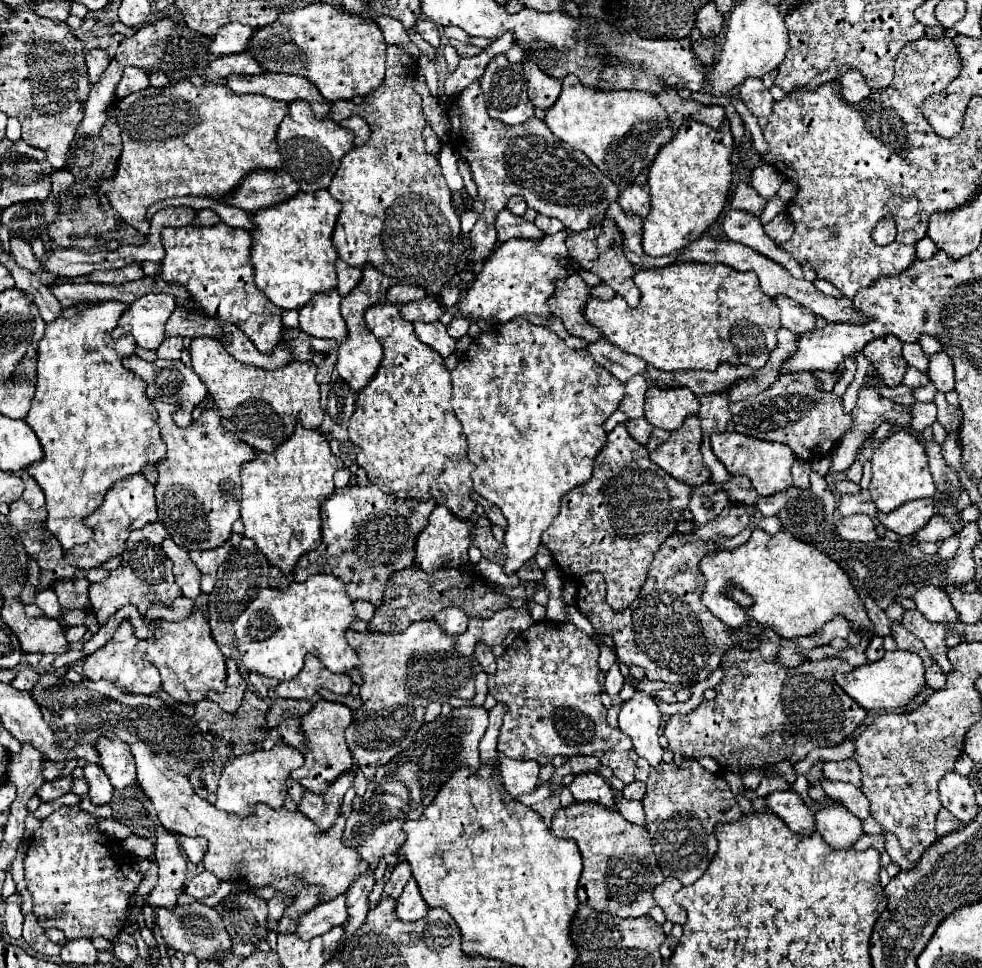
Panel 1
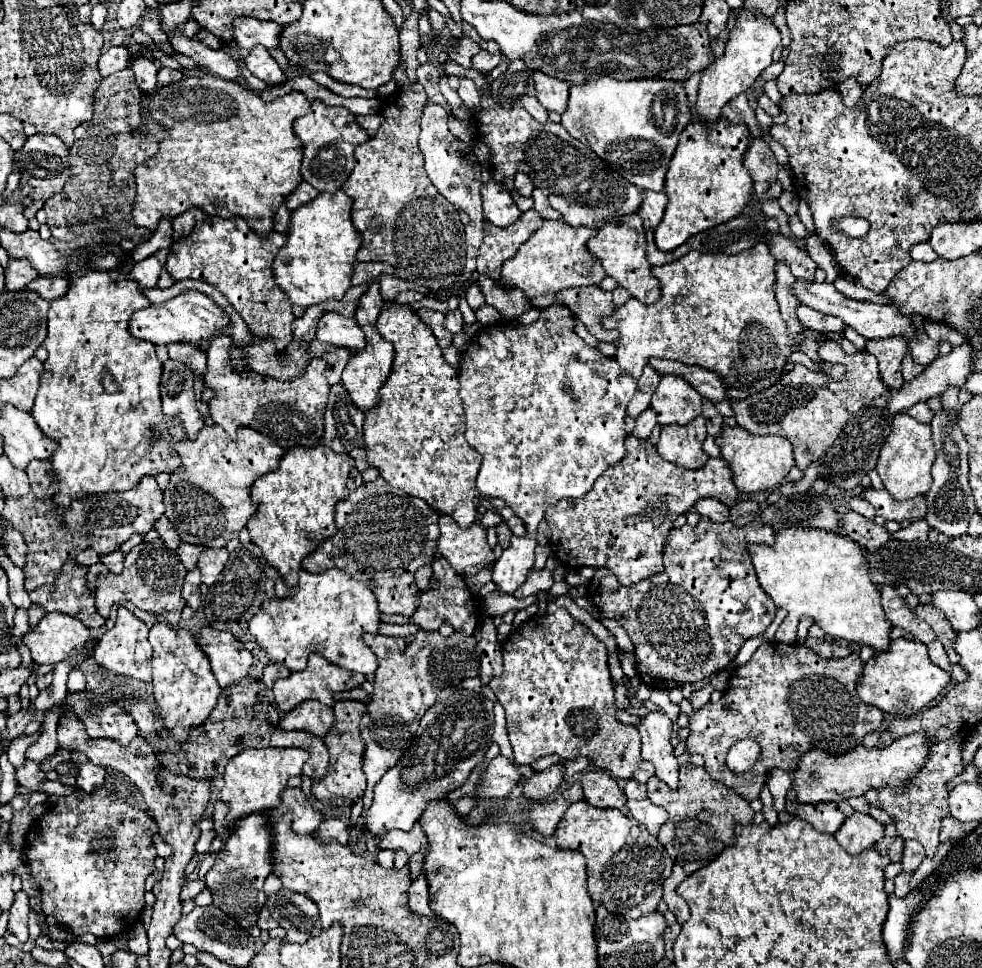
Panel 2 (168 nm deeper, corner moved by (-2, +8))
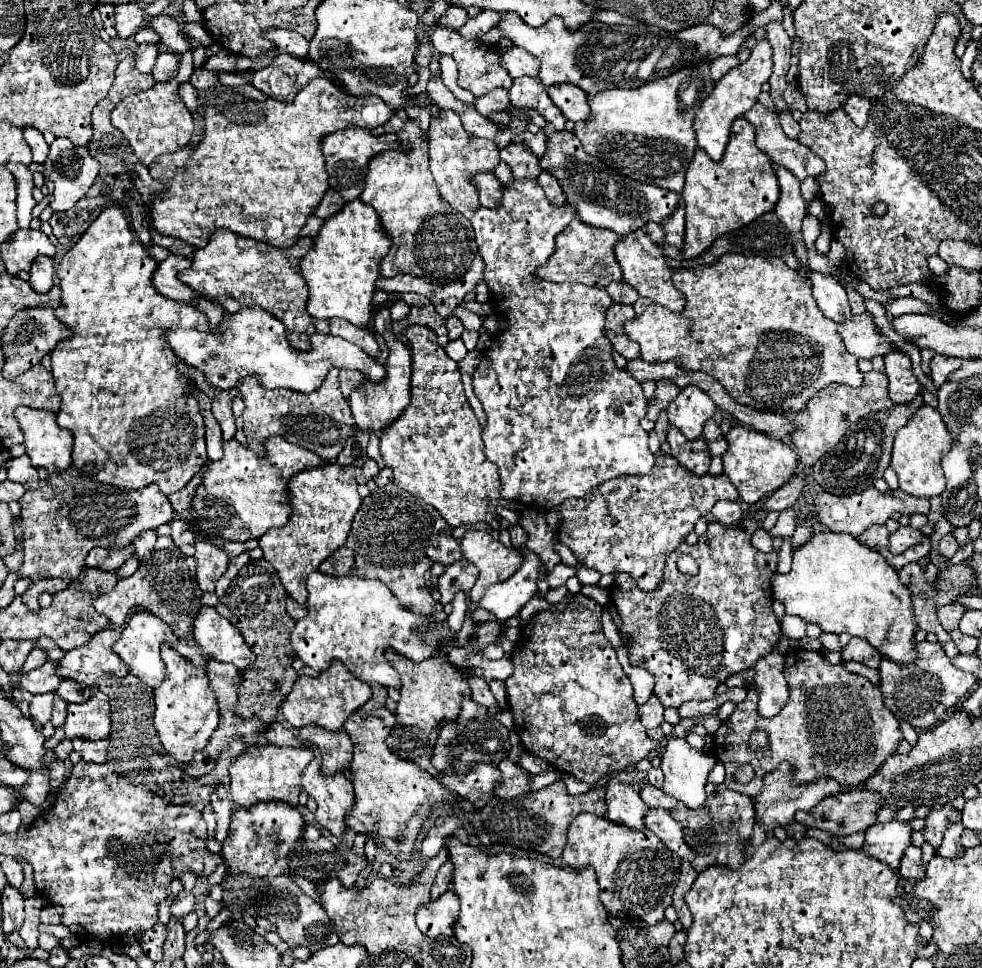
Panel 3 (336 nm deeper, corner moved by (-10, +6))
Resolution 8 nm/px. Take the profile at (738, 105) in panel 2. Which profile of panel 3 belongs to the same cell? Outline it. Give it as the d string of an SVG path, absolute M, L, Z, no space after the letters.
M756 103L750 111L746 111L744 119L756 127L756 145L768 153L774 163L784 165L798 179L818 177L826 173L822 159L816 157L800 141L788 139L780 127L778 115L762 103Z

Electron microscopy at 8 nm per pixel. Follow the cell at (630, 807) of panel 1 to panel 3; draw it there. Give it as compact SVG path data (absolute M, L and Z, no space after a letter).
M650 809L648 815L644 817L644 823L646 823L646 827L652 833L658 835L658 839L670 851L674 851L678 857L682 857L686 861L694 861L694 851L684 841L682 825L678 821L674 821L668 811L664 811L664 809Z

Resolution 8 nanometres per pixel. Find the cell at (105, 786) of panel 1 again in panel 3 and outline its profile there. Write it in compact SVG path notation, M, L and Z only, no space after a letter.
M74 739L74 751L78 751L82 755L84 761L90 763L106 763L106 751L108 751L108 739L100 739L100 741L90 741L90 739Z

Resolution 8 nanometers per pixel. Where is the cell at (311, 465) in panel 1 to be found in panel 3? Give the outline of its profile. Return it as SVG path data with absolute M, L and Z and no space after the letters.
M328 463L326 467L314 467L294 475L288 483L292 499L292 517L288 525L278 529L272 527L260 537L260 549L264 551L262 557L276 569L286 593L300 605L304 605L308 599L308 575L346 543L352 519L362 503L356 491L356 477L360 473L360 467L354 465L338 467L338 463Z

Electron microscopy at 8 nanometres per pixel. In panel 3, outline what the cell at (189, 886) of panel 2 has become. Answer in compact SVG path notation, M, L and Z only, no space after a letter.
M182 891L182 893L178 893L178 897L172 901L172 905L170 905L170 913L172 913L172 917L176 917L178 921L182 921L192 909L194 909L194 895L190 893L190 891Z

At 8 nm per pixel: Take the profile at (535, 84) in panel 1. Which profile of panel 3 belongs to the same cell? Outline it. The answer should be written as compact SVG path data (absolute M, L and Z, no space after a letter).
M554 85L548 89L550 99L564 113L568 121L584 121L590 115L588 95L574 85Z

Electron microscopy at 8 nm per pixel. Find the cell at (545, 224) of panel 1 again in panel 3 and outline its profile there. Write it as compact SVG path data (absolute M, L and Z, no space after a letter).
M542 171L542 173L538 175L538 181L540 181L540 185L542 185L546 197L548 197L552 203L556 203L556 205L566 203L566 195L564 195L560 183L558 183L548 171Z

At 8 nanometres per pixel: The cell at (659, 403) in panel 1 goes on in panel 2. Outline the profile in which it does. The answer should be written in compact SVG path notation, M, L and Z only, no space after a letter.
M664 375L650 401L660 425L686 425L700 415L700 405L702 397L698 391L676 375Z

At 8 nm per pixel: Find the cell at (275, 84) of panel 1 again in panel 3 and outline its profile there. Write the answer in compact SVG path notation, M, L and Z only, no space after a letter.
M160 13L156 17L150 17L148 19L148 27L156 31L158 41L162 45L166 45L170 51L174 51L174 53L186 53L186 49L190 49L190 39L180 33L178 23L170 15Z

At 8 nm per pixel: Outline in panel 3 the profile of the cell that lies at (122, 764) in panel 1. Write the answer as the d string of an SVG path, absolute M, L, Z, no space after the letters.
M96 691L82 705L68 705L64 725L60 725L50 739L44 741L46 749L54 749L64 737L74 739L104 739L110 735L110 703L102 691Z

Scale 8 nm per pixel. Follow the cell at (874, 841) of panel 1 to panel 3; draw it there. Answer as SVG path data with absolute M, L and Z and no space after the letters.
M910 845L910 847L906 849L906 853L904 853L904 857L902 857L902 865L900 865L900 875L902 875L902 879L918 883L918 881L922 881L924 875L926 875L924 869L926 869L926 867L924 867L924 863L922 863L922 851L920 851L920 847Z

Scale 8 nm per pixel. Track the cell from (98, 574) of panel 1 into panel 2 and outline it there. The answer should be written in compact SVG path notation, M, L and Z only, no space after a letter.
M116 549L114 553L108 553L108 555L104 555L100 559L112 573L120 573L122 571L122 561L124 561L124 555L122 555L122 551L120 549Z

